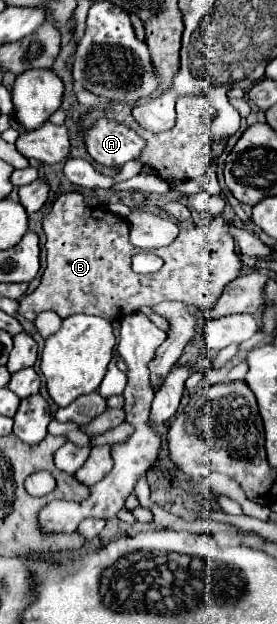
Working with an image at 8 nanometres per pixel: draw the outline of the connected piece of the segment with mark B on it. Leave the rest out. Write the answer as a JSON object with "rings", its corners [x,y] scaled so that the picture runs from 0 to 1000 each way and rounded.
{"rings":[[[242,308],[220,311],[199,324],[184,340],[155,353],[155,369],[170,378],[170,429],[148,442],[148,455],[112,471],[83,474],[69,481],[69,503],[97,513],[126,513],[126,506],[155,497],[191,497],[220,510],[242,510],[256,503],[343,503],[372,506],[386,513],[437,513],[444,506],[466,506],[495,500],[509,490],[560,490],[596,481],[653,481],[675,484],[718,497],[747,497],[776,487],[776,481],[798,474],[819,452],[863,442],[870,433],[870,410],[848,404],[848,385],[834,385],[834,375],[819,372],[834,359],[805,349],[755,353],[726,349],[704,365],[653,369],[632,388],[603,397],[574,397],[552,407],[581,410],[596,417],[588,429],[560,439],[495,439],[473,433],[473,413],[502,404],[466,388],[466,362],[437,346],[415,346],[372,333],[314,333],[307,317],[285,308]]]}

